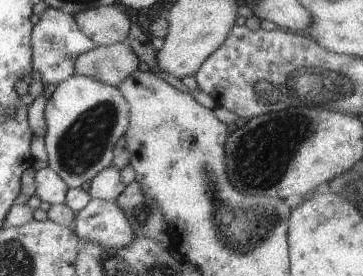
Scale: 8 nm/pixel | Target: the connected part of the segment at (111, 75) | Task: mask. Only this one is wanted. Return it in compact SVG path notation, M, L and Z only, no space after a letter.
M129 40L109 46L96 45L75 60L74 73L118 87L139 66L139 58Z

